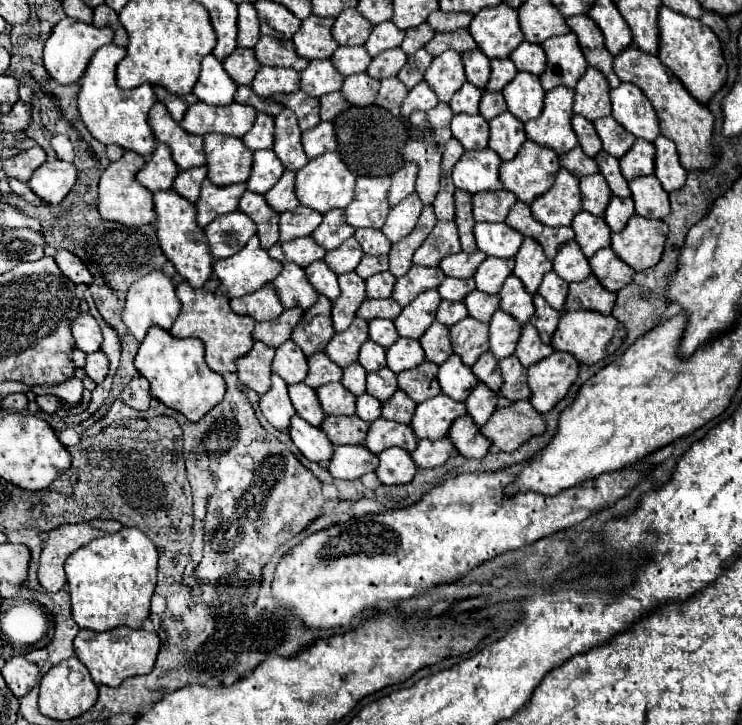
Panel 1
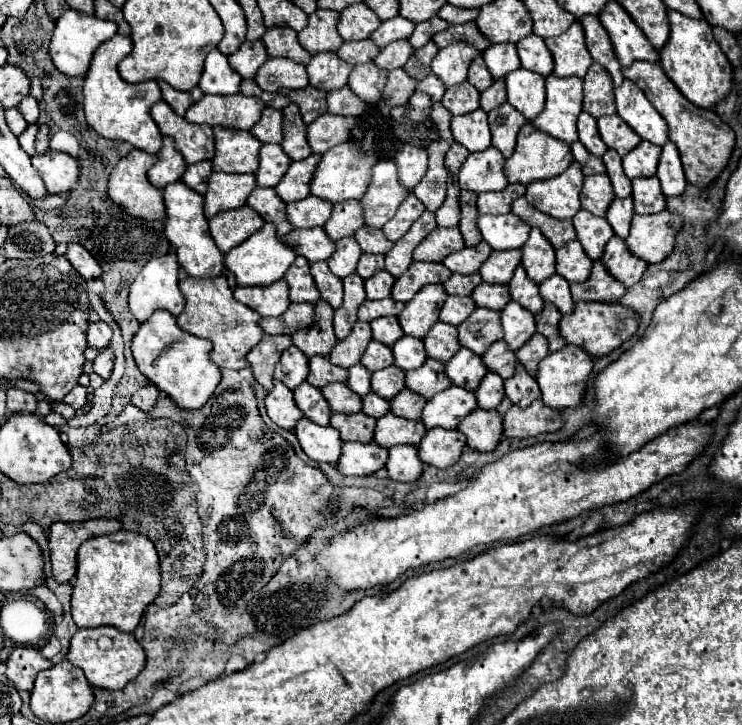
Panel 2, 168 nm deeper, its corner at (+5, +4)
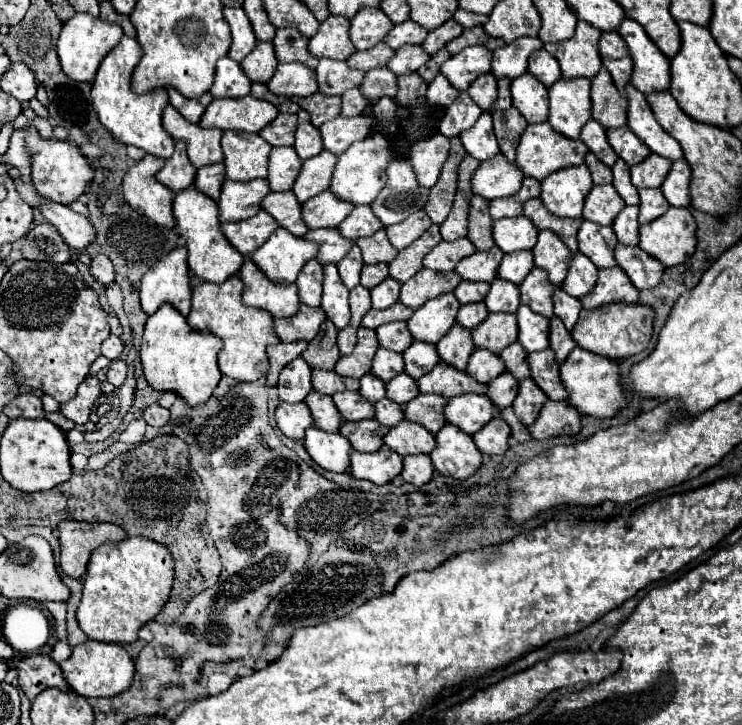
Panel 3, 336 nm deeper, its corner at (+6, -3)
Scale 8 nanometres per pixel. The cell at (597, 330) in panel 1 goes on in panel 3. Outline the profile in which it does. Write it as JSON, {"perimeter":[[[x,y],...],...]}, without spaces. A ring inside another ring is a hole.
{"perimeter":[[[612,303],[612,305],[600,305],[594,311],[582,309],[578,323],[572,329],[572,339],[586,351],[606,355],[608,359],[622,359],[636,355],[648,347],[652,335],[652,321],[654,321],[654,311],[648,305]]]}

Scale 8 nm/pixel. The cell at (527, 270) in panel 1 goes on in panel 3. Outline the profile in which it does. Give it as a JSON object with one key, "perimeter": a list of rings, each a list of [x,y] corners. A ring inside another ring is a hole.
{"perimeter":[[[540,231],[538,243],[534,245],[532,253],[534,253],[534,265],[544,269],[548,281],[558,287],[568,273],[568,263],[572,257],[568,247],[556,237],[556,233]]]}

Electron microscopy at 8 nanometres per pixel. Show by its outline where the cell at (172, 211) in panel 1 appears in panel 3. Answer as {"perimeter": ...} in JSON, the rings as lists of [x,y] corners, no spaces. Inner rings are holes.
{"perimeter":[[[188,187],[186,191],[176,193],[174,197],[174,219],[178,235],[186,241],[188,249],[188,267],[194,271],[196,277],[208,283],[224,283],[228,277],[238,273],[242,267],[244,257],[234,251],[234,247],[228,243],[226,237],[222,237],[220,221],[218,221],[218,207],[210,197],[204,197],[196,187]]]}

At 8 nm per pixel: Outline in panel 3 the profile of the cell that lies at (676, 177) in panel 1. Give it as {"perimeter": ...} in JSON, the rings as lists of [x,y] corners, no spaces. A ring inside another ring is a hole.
{"perimeter":[[[684,159],[672,163],[672,169],[668,171],[668,175],[660,187],[666,201],[672,207],[688,207],[690,205],[690,191],[688,191],[690,175],[692,175],[690,165]]]}

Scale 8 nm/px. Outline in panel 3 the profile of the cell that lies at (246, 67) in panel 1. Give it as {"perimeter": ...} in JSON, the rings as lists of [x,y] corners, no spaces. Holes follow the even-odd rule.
{"perimeter":[[[258,43],[254,51],[240,63],[242,71],[250,77],[254,83],[266,83],[274,71],[276,71],[276,55],[272,43]]]}

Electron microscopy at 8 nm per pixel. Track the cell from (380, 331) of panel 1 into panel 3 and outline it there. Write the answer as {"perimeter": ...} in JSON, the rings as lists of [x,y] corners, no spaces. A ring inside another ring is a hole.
{"perimeter":[[[386,323],[386,325],[380,325],[376,329],[376,335],[378,335],[378,343],[380,347],[384,349],[390,349],[390,351],[396,351],[396,353],[402,353],[410,347],[410,343],[414,341],[406,323]]]}

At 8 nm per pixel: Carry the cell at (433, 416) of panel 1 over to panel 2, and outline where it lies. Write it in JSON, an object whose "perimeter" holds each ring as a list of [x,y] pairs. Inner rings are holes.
{"perimeter":[[[449,386],[447,390],[435,394],[431,400],[427,400],[423,408],[423,424],[427,428],[457,428],[459,422],[469,416],[477,408],[475,392],[465,390],[461,386]]]}

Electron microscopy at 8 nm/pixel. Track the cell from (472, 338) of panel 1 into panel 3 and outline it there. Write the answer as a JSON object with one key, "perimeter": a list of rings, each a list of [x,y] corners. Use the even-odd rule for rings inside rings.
{"perimeter":[[[490,313],[470,333],[476,349],[488,349],[498,355],[504,347],[516,341],[516,317],[510,313]]]}

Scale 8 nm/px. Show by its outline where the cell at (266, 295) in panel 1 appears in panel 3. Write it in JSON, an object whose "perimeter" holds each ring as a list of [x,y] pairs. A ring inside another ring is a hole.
{"perimeter":[[[248,259],[240,269],[240,279],[244,283],[242,301],[246,307],[264,309],[272,313],[272,317],[290,317],[298,311],[300,299],[296,285],[278,285],[268,281]]]}

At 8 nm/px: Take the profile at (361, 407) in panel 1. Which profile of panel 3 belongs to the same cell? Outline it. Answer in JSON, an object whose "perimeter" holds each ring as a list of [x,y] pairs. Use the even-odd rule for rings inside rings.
{"perimeter":[[[380,399],[380,401],[376,401],[376,403],[374,403],[374,409],[376,409],[374,419],[376,419],[378,423],[386,425],[386,427],[394,427],[394,425],[398,425],[398,421],[404,419],[402,407],[400,407],[398,403],[390,401],[390,399]]]}

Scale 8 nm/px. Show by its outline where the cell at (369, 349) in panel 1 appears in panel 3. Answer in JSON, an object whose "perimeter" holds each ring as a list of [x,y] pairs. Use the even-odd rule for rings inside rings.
{"perimeter":[[[378,349],[372,361],[372,369],[370,373],[376,375],[382,381],[390,381],[394,375],[404,371],[404,359],[402,355],[394,353],[394,351],[386,351],[386,349]]]}

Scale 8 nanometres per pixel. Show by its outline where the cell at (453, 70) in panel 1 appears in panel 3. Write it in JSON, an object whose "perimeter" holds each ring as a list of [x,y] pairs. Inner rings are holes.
{"perimeter":[[[466,47],[442,63],[440,73],[454,83],[454,89],[466,91],[468,85],[482,73],[490,71],[492,53],[484,47]]]}

